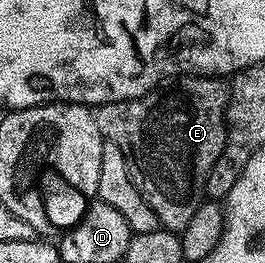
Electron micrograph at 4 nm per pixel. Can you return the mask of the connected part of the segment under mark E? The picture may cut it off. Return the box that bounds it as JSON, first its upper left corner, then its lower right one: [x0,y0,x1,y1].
[94,75,229,231]

